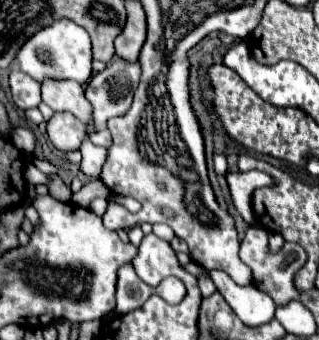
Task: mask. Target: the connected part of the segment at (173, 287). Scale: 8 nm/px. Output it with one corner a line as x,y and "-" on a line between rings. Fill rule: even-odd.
173,276
164,279
160,284
165,284
165,299
168,303
177,304
186,294
184,284

